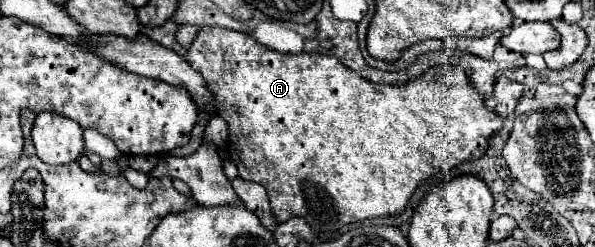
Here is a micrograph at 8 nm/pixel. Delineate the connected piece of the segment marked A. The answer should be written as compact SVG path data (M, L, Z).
M208 25L200 27L192 47L188 49L186 61L196 71L202 73L210 91L216 95L218 115L228 123L228 129L230 129L228 149L230 149L232 161L238 167L238 175L246 181L254 181L254 183L260 183L266 187L268 197L270 197L270 207L272 207L272 213L278 223L282 223L290 217L304 217L308 221L308 225L318 231L338 231L352 221L364 221L364 219L372 219L372 217L402 213L410 195L414 193L414 189L418 187L418 183L422 179L428 179L438 171L448 171L462 161L480 157L486 149L488 137L492 137L502 127L502 119L498 117L498 113L490 111L484 105L484 97L470 85L464 69L458 65L444 65L444 73L440 73L436 69L428 69L404 85L370 83L370 81L362 79L356 71L348 69L344 63L340 63L332 55L304 53L304 51L302 53L278 53L278 51L264 47L248 33L240 33L240 31L232 31L232 29L224 29L224 27L208 27Z

